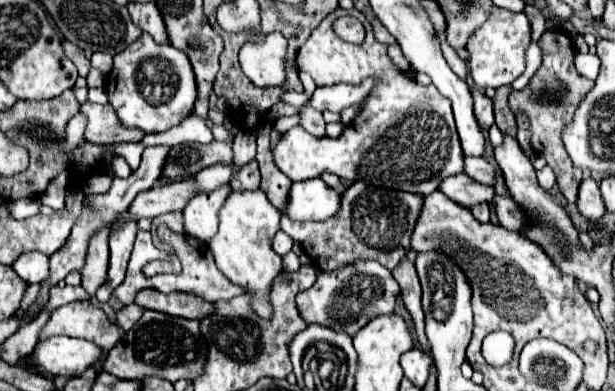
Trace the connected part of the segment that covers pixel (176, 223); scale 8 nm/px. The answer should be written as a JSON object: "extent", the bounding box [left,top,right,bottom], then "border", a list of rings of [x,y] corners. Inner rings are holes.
{"extent":[150,212,183,241],"border":[[[171,212],[171,214],[163,214],[163,216],[155,217],[152,221],[151,229],[150,229],[150,233],[152,235],[152,241],[153,241],[153,234],[155,234],[155,236],[157,236],[157,238],[159,238],[157,235],[157,227],[160,224],[165,224],[165,226],[167,226],[167,228],[169,228],[169,230],[171,230],[171,232],[183,232],[183,215],[182,215],[182,212]]]}

